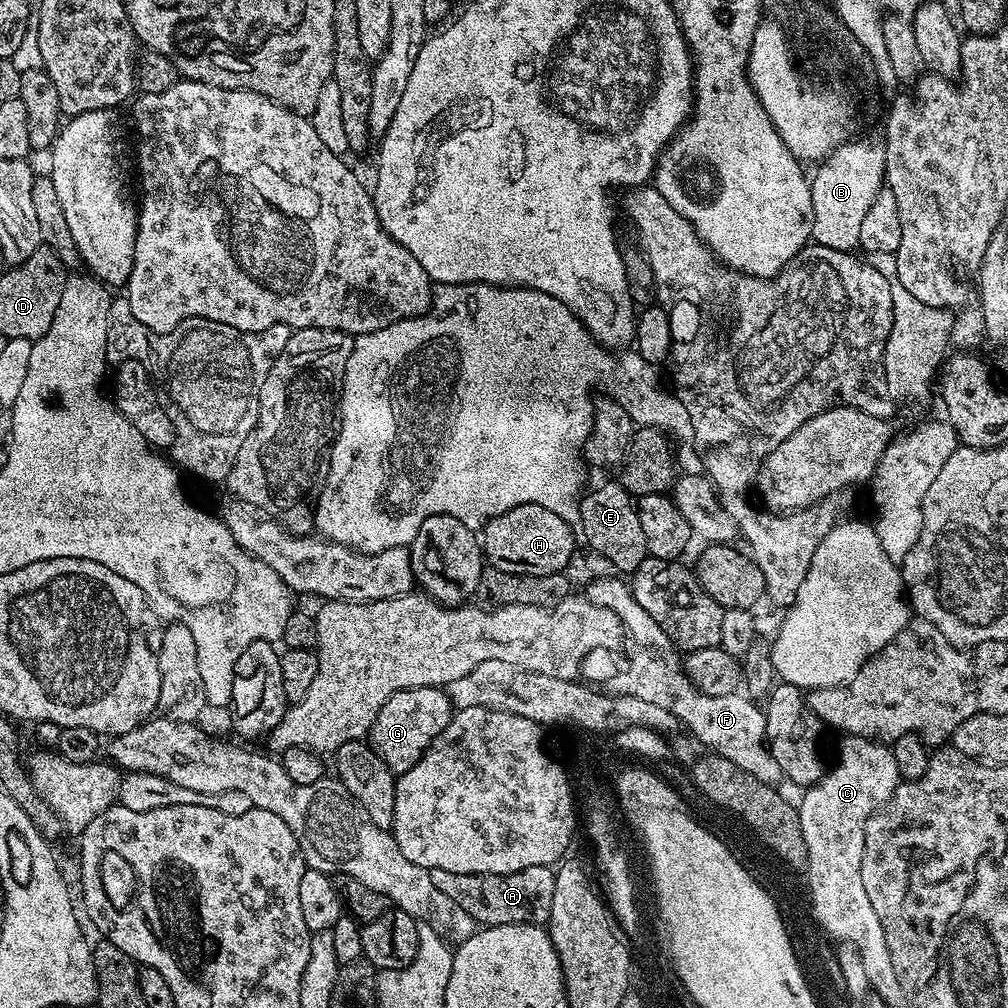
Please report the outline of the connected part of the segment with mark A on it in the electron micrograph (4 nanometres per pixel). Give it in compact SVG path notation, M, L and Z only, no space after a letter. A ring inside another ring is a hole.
M526 866L526 870L518 870L514 874L450 874L450 870L438 870L429 868L430 882L446 898L458 902L470 918L474 918L477 925L491 926L493 924L538 924L547 925L550 918L550 910L554 906L554 882L556 881L555 871L549 866Z

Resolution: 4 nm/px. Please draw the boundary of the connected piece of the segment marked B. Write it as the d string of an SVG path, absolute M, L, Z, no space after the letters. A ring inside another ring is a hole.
M876 136L854 141L841 144L827 159L821 161L810 180L813 243L839 252L853 251L859 247L862 221L885 183L883 139Z

